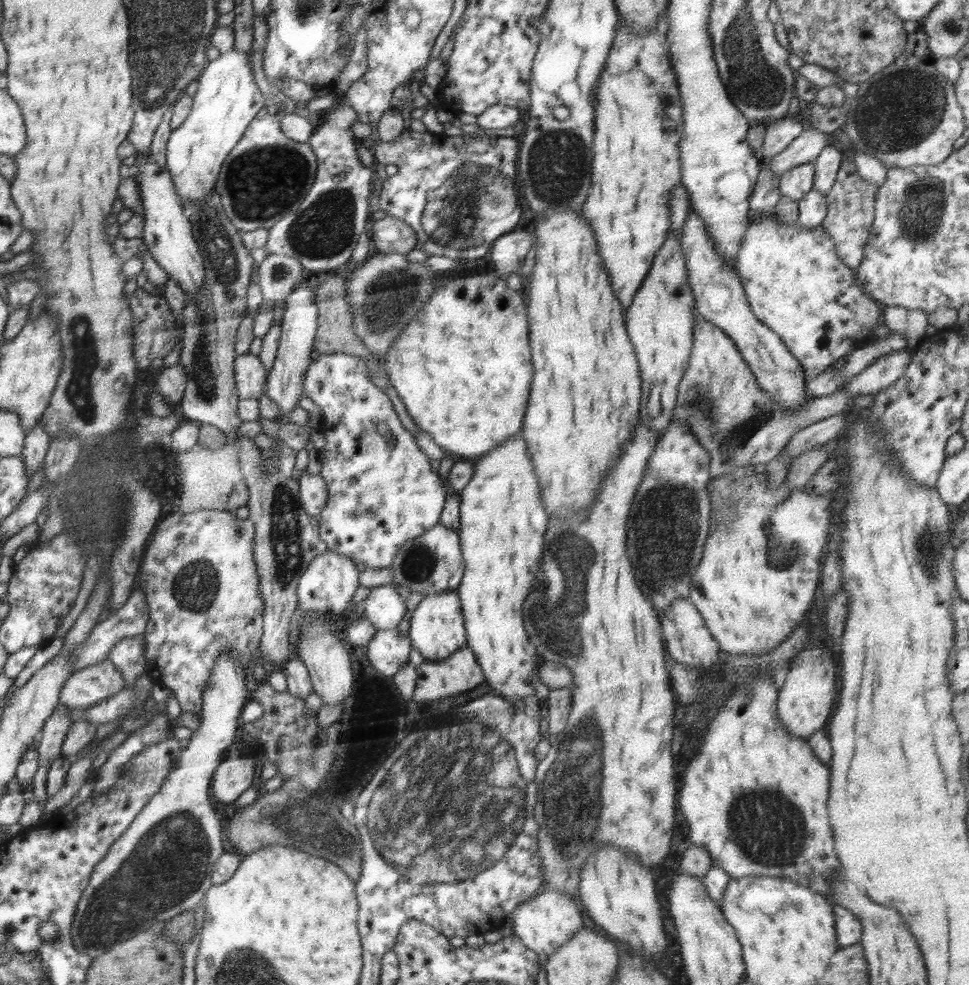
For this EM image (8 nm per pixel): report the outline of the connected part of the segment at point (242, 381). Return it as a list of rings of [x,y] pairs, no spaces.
[[[248,352],[236,356],[234,376],[239,400],[258,400],[265,395],[266,369],[256,355]]]

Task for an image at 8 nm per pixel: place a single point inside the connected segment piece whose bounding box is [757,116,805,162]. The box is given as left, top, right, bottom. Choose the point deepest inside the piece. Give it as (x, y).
(780, 133)

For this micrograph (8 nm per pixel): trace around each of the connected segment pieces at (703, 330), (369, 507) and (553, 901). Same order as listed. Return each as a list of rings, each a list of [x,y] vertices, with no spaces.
[[[695,315],[693,328],[693,349],[691,350],[688,368],[686,368],[686,372],[682,375],[682,380],[677,387],[677,398],[670,424],[675,421],[681,423],[694,434],[694,438],[709,453],[711,478],[732,473],[734,469],[742,467],[742,465],[764,465],[769,463],[771,459],[780,455],[786,447],[786,442],[796,432],[800,432],[800,430],[820,420],[843,413],[856,396],[876,394],[894,384],[902,377],[902,373],[906,371],[906,367],[908,367],[908,363],[910,363],[910,359],[914,355],[914,348],[905,347],[903,350],[876,359],[868,368],[862,370],[858,376],[854,376],[854,380],[850,381],[850,384],[844,386],[844,400],[825,400],[822,397],[812,395],[799,408],[798,412],[783,413],[778,402],[771,400],[767,392],[759,388],[754,373],[750,371],[748,363],[736,348],[736,343],[724,331],[716,327],[714,323],[704,319],[702,315]]]
[[[344,353],[321,354],[318,356],[317,360],[310,361],[310,366],[304,377],[303,395],[306,398],[312,399],[312,401],[320,407],[320,419],[328,425],[328,428],[324,430],[326,447],[322,450],[323,464],[322,471],[320,471],[319,474],[327,484],[328,492],[326,506],[322,509],[318,517],[320,539],[326,543],[328,551],[347,556],[350,560],[353,560],[355,564],[365,564],[368,568],[386,568],[391,566],[394,556],[396,556],[402,544],[424,534],[424,532],[427,532],[430,528],[434,527],[434,524],[439,522],[449,488],[441,481],[440,474],[434,472],[430,466],[429,458],[419,448],[415,440],[415,435],[402,426],[398,414],[393,409],[390,398],[382,392],[382,389],[377,388],[372,381],[370,381],[368,369],[370,365],[370,359],[365,359],[364,357],[347,355]]]
[[[542,890],[531,900],[526,899],[521,903],[514,913],[514,921],[511,927],[514,935],[530,950],[536,954],[553,955],[554,951],[562,947],[575,933],[583,928],[582,914],[573,900],[564,892],[555,892],[555,890]]]

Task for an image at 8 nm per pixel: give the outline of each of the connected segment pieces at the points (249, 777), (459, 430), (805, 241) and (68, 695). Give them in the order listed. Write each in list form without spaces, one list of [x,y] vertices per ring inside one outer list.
[[[240,746],[231,748],[214,771],[211,797],[224,804],[233,804],[254,782],[256,760],[240,753]]]
[[[490,272],[467,277],[460,273],[456,275],[454,280],[447,281],[444,285],[434,289],[434,294],[430,295],[430,299],[420,307],[420,311],[416,311],[416,315],[408,320],[406,327],[400,331],[400,335],[390,345],[390,351],[386,353],[386,360],[384,360],[382,366],[388,374],[388,380],[390,380],[392,388],[401,397],[400,400],[404,403],[406,411],[412,417],[414,424],[420,430],[428,432],[440,449],[455,459],[479,459],[490,450],[501,446],[506,439],[520,433],[526,415],[527,403],[529,402],[532,375],[534,375],[527,328],[527,325],[530,324],[526,304],[523,292],[510,289],[506,285],[505,277],[490,274]]]
[[[772,209],[772,211],[764,211],[762,215],[760,215],[758,211],[749,211],[748,219],[749,225],[746,227],[746,233],[744,233],[744,237],[742,237],[742,243],[740,243],[740,249],[738,249],[738,257],[736,257],[736,269],[741,278],[744,291],[746,291],[748,304],[754,316],[756,316],[760,322],[766,324],[767,327],[774,330],[782,341],[784,341],[790,353],[792,353],[794,358],[802,365],[805,371],[805,380],[809,381],[811,378],[820,375],[822,371],[835,364],[838,358],[842,358],[842,356],[846,356],[846,354],[848,355],[852,350],[868,345],[868,338],[871,335],[870,330],[874,330],[883,320],[883,306],[863,291],[856,279],[856,272],[838,258],[835,244],[830,236],[821,230],[820,227],[804,227],[804,225],[800,225],[797,220],[790,224],[778,224],[776,217],[774,217],[774,209]]]
[[[106,658],[104,661],[93,666],[88,666],[83,670],[74,671],[60,689],[59,704],[64,704],[66,708],[87,709],[122,691],[124,689],[124,678],[116,671],[110,659]]]

